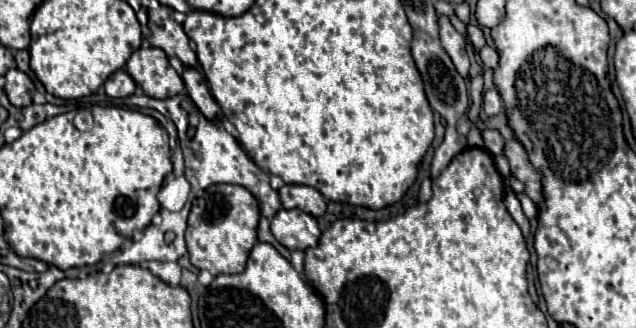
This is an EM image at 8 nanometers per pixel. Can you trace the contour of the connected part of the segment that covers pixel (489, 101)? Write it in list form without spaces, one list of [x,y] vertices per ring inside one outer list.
[[[486,90],[484,94],[484,102],[482,102],[482,108],[488,116],[496,116],[500,110],[502,110],[502,100],[500,100],[500,94],[496,90]]]

